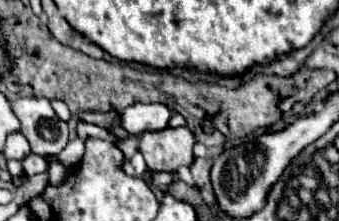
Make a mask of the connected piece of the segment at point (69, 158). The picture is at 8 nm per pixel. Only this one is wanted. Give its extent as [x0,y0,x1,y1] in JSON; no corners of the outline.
[44,138,84,170]

